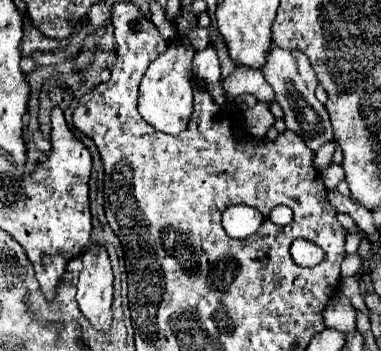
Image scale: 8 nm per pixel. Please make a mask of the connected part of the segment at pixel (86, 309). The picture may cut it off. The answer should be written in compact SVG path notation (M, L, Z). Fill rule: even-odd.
M95 242L81 258L83 270L77 282L79 310L97 330L109 330L113 302L113 272L109 254L105 246Z

